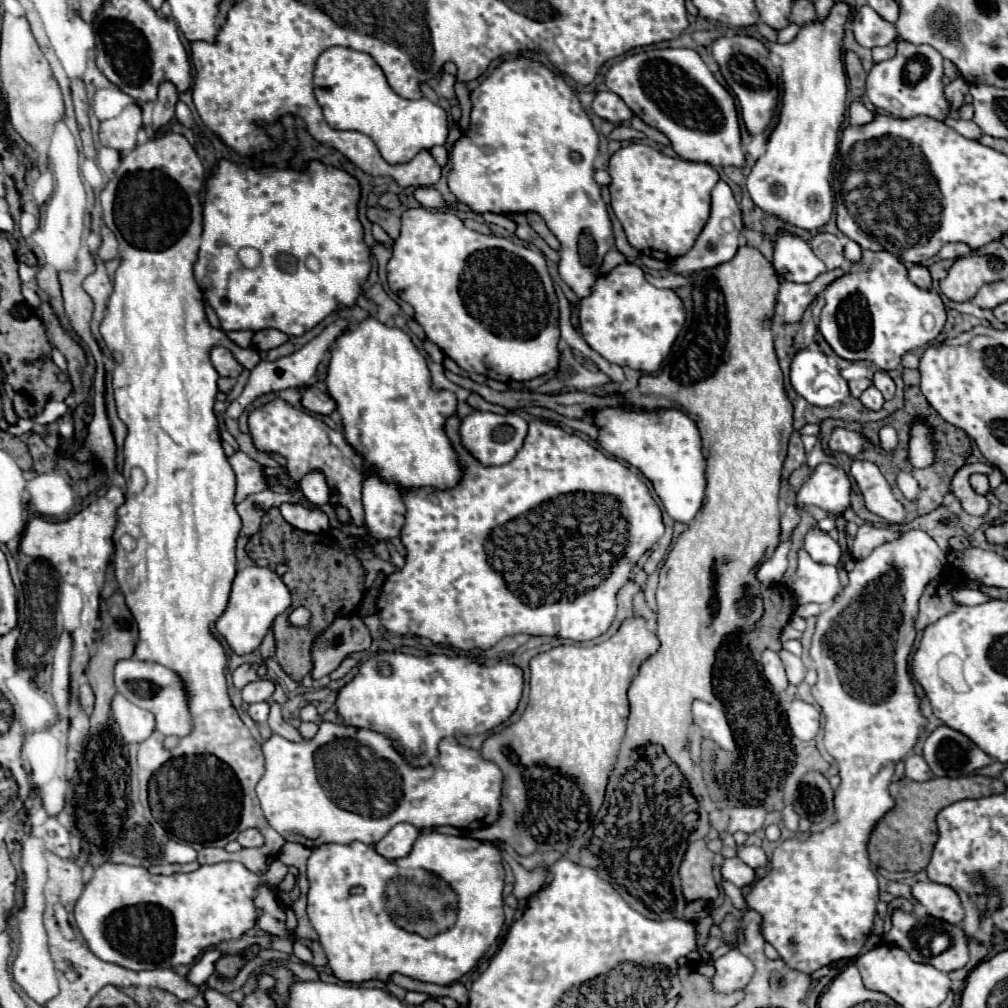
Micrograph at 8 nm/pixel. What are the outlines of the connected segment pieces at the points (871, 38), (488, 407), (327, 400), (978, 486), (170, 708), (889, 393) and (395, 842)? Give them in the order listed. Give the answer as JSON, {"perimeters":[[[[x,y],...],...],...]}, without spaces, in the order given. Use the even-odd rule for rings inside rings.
{"perimeters":[[[[863,6],[853,16],[853,34],[855,40],[865,48],[887,46],[889,42],[897,40],[895,26],[885,22],[871,6]]],[[[469,394],[467,404],[469,404],[473,410],[481,410],[481,412],[493,412],[493,414],[505,414],[505,412],[507,412],[503,406],[489,404],[489,402],[483,400],[479,394]]],[[[309,386],[309,388],[303,392],[303,400],[301,400],[301,402],[303,402],[303,406],[305,406],[307,410],[317,412],[317,414],[331,414],[331,412],[337,408],[335,400],[333,400],[329,394],[317,390],[315,386]]],[[[971,474],[971,486],[973,486],[973,490],[977,494],[989,494],[989,492],[993,492],[985,474]]],[[[133,658],[121,660],[115,666],[115,686],[129,702],[155,714],[157,730],[161,734],[183,738],[191,732],[191,716],[187,710],[187,690],[179,674],[175,674],[173,670],[155,662],[143,662]]],[[[883,370],[875,372],[875,376],[873,376],[873,386],[883,394],[885,400],[891,400],[891,398],[895,396],[895,382],[893,382],[891,376],[889,376],[887,372],[883,372]]],[[[397,824],[383,840],[375,844],[375,850],[387,858],[387,860],[397,860],[403,858],[411,852],[415,840],[423,834],[421,828],[415,828],[413,824]]]]}

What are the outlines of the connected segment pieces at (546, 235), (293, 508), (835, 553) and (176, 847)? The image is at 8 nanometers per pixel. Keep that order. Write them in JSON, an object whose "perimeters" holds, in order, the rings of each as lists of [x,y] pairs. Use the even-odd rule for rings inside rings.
{"perimeters":[[[[529,212],[527,214],[527,222],[529,222],[529,226],[553,248],[553,250],[559,250],[559,240],[551,234],[551,230],[547,228],[547,224],[543,222],[543,218],[539,216],[539,214],[533,214],[533,212]]],[[[281,504],[279,510],[283,520],[301,532],[321,534],[329,530],[327,516],[317,508],[311,510],[311,508],[303,508],[301,504]]],[[[813,528],[805,536],[805,550],[819,564],[833,564],[833,566],[837,566],[839,558],[841,558],[839,544],[835,540],[831,540],[825,532],[819,532],[817,528]]],[[[169,840],[167,846],[165,846],[165,860],[167,860],[167,862],[185,864],[185,862],[193,862],[195,858],[197,858],[197,852],[195,852],[191,846],[187,846],[187,844]]]]}

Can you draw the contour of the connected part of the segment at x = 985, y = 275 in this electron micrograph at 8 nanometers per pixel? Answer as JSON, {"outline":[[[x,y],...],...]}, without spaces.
{"outline":[[[967,256],[953,262],[939,288],[953,302],[967,302],[983,284],[995,280],[1003,280],[1003,270],[995,270],[989,256]]]}

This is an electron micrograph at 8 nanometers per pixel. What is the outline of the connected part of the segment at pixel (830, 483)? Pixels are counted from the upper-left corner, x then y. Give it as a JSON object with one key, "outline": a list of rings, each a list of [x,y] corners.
{"outline":[[[819,464],[801,484],[797,492],[797,502],[813,504],[825,510],[831,518],[837,518],[849,506],[849,492],[851,482],[845,470],[831,464]]]}

